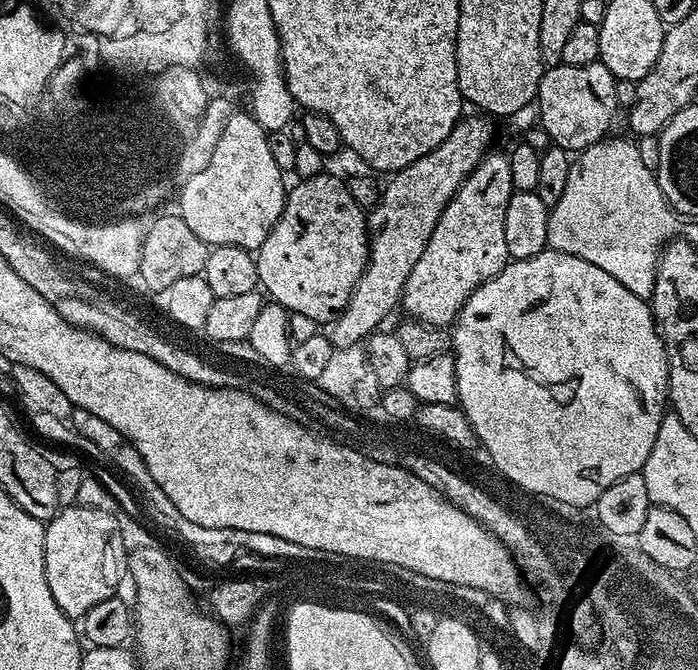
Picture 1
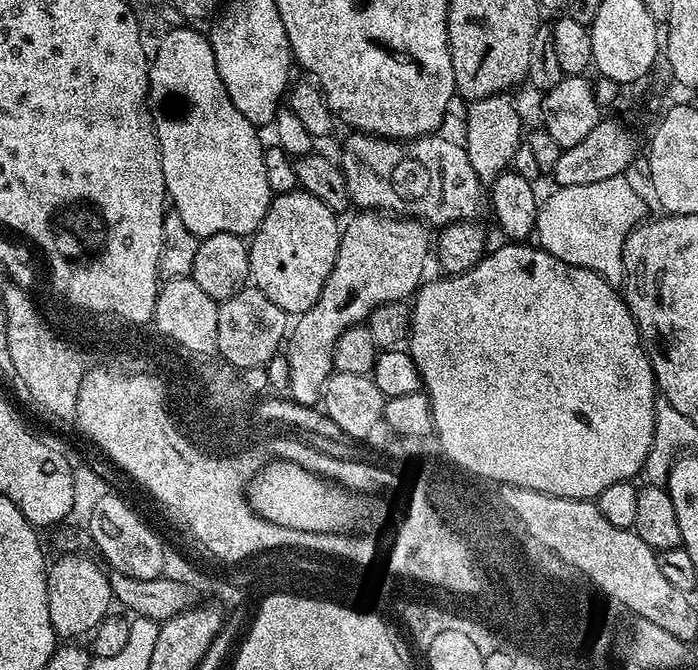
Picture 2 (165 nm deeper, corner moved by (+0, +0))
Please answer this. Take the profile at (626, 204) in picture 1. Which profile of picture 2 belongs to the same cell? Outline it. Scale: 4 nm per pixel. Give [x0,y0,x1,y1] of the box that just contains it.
[535,175,649,286]

